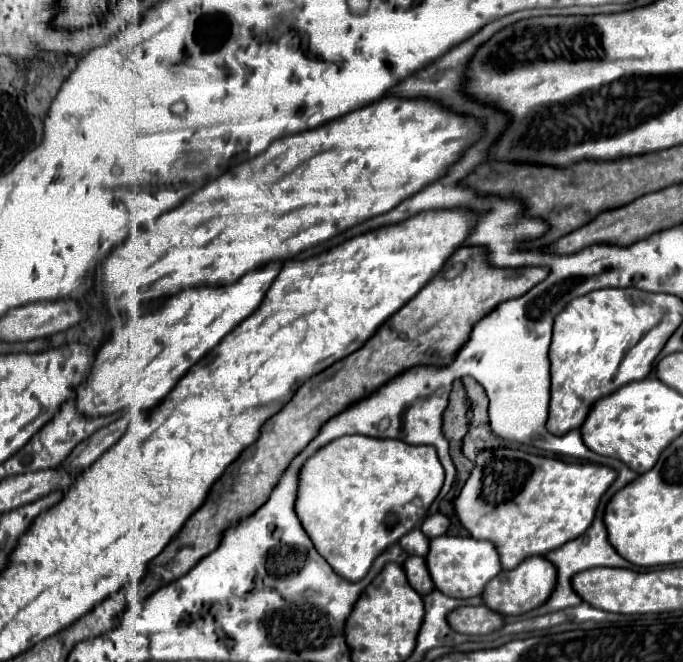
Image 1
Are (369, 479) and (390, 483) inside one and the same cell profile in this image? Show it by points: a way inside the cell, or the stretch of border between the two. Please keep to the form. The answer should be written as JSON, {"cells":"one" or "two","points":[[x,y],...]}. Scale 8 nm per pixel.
{"cells":"one","points":[[369,481]]}

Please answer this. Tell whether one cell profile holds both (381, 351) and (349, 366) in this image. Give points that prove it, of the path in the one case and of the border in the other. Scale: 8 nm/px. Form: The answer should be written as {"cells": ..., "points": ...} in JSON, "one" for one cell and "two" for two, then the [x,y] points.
{"cells":"one","points":[[362,370]]}

